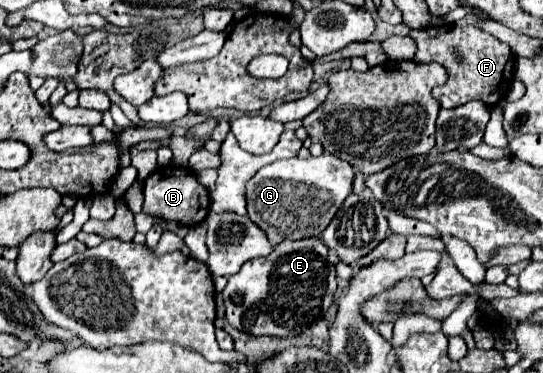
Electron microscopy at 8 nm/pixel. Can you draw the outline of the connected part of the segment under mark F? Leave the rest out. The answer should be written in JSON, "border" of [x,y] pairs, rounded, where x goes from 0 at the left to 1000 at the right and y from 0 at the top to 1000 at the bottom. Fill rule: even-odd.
{"border":[[[834,64],[834,70],[790,70],[775,80],[757,80],[753,97],[768,118],[764,166],[805,166],[812,172],[827,209],[816,231],[797,236],[797,263],[808,268],[812,290],[842,290],[864,268],[886,268],[901,284],[912,284],[923,263],[934,257],[934,241],[945,214],[945,177],[948,155],[941,145],[941,129],[926,113],[919,113],[901,86],[864,70],[864,64]],[[834,134],[845,134],[853,161],[842,166]]]}

